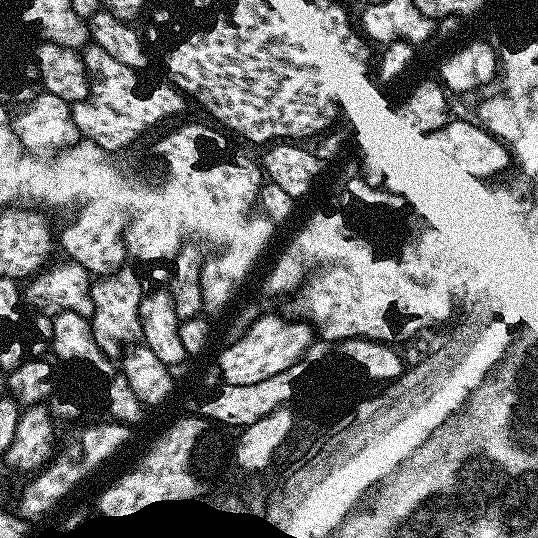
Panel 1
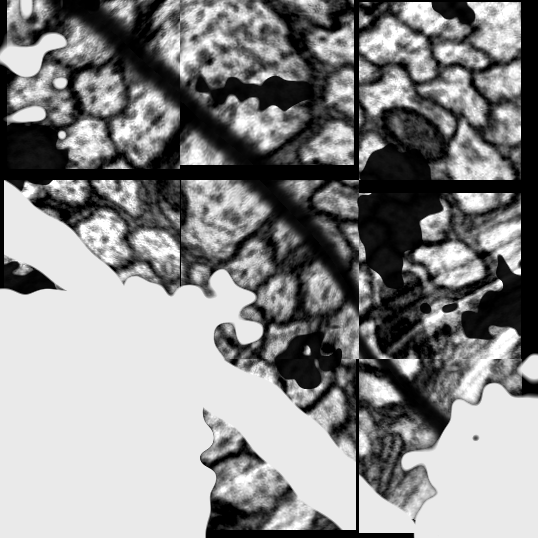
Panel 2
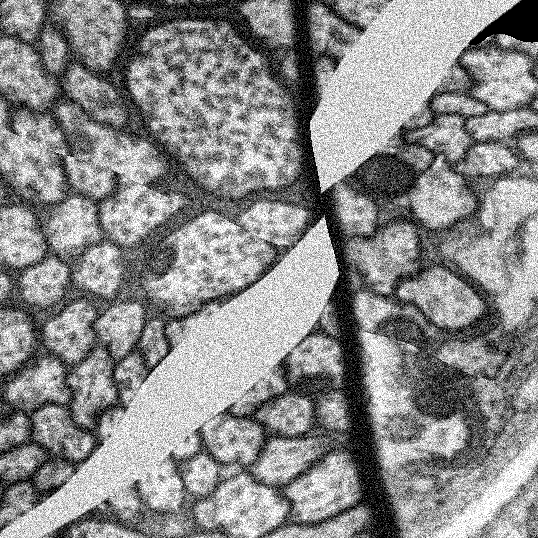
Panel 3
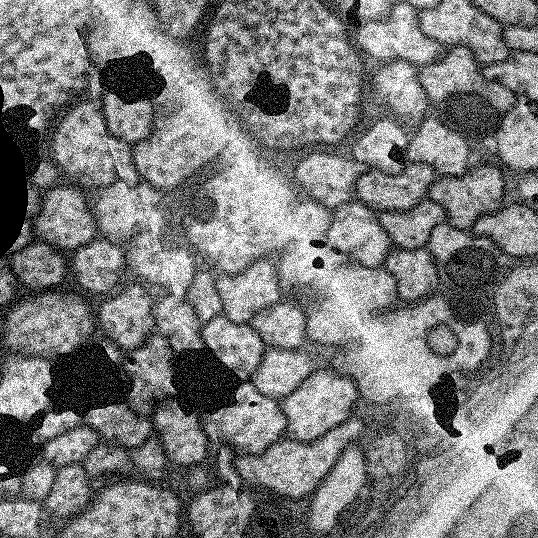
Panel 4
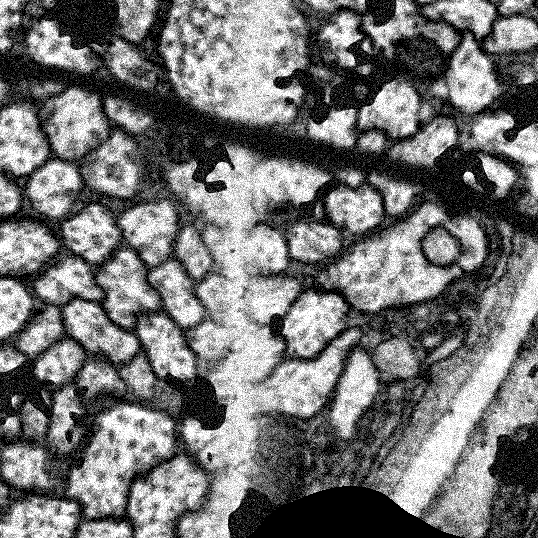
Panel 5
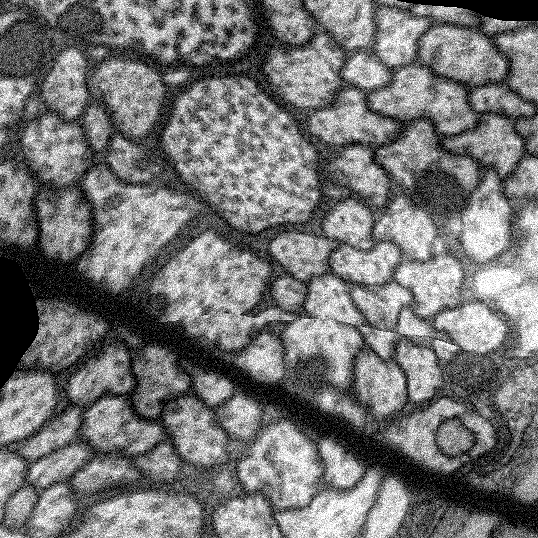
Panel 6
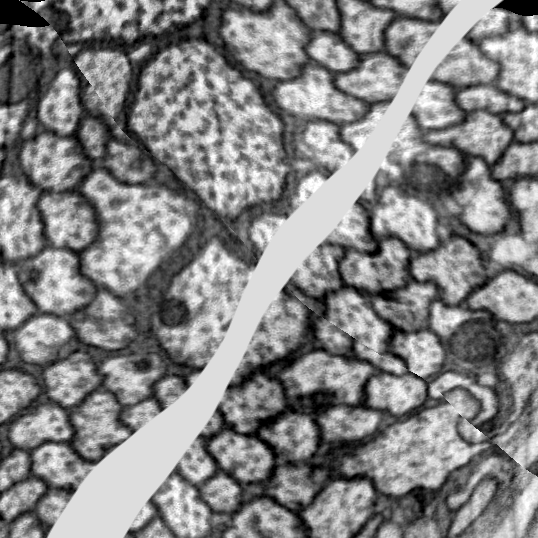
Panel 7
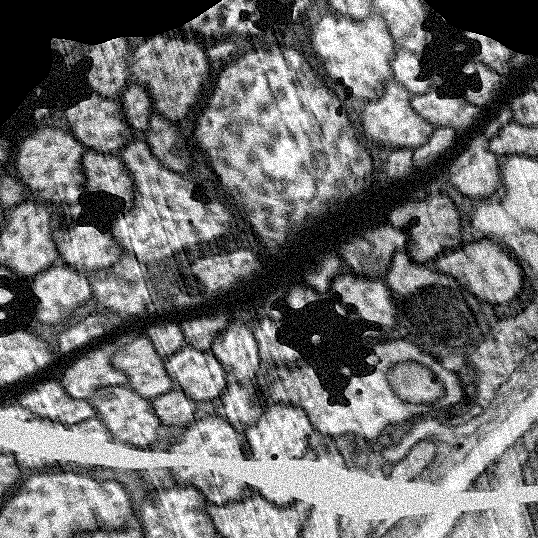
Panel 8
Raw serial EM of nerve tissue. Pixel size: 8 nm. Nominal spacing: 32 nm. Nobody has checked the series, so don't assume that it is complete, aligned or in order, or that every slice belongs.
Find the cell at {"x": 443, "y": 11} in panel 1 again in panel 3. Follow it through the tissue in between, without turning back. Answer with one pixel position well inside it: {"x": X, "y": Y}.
{"x": 318, "y": 30}

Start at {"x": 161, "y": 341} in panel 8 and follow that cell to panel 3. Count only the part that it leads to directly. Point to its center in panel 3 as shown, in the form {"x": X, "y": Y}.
{"x": 152, "y": 341}

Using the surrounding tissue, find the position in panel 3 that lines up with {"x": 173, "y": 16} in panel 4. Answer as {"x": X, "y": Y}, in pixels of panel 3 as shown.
{"x": 84, "y": 46}

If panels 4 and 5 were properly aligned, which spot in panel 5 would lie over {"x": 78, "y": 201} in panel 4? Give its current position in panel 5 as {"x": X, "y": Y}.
{"x": 31, "y": 118}

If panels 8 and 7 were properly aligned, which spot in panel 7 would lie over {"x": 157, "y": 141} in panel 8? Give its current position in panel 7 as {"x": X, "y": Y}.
{"x": 115, "y": 163}

